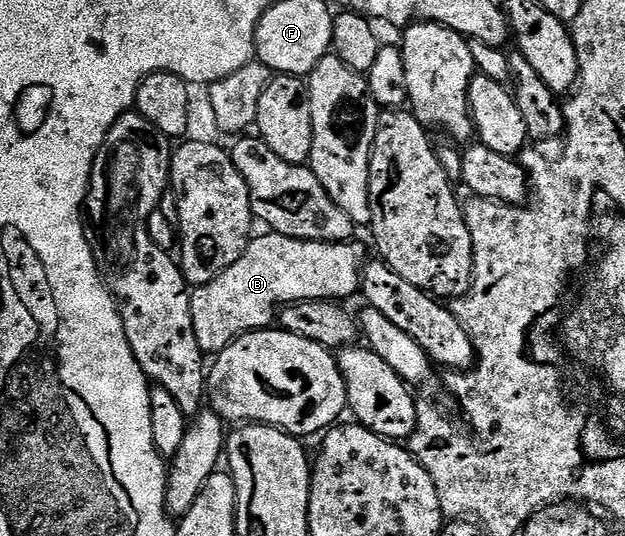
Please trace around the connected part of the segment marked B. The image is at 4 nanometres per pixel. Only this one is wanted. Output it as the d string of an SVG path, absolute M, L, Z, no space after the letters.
M276 233L258 234L250 239L243 257L235 261L215 281L207 281L207 285L192 288L189 304L191 305L191 321L195 325L195 341L199 341L199 349L206 356L216 356L227 345L231 345L239 336L248 331L263 331L269 323L278 318L279 309L291 303L328 299L345 301L345 298L358 294L362 284L362 272L368 255L366 247L359 239L347 243L324 243L323 241L307 241Z

